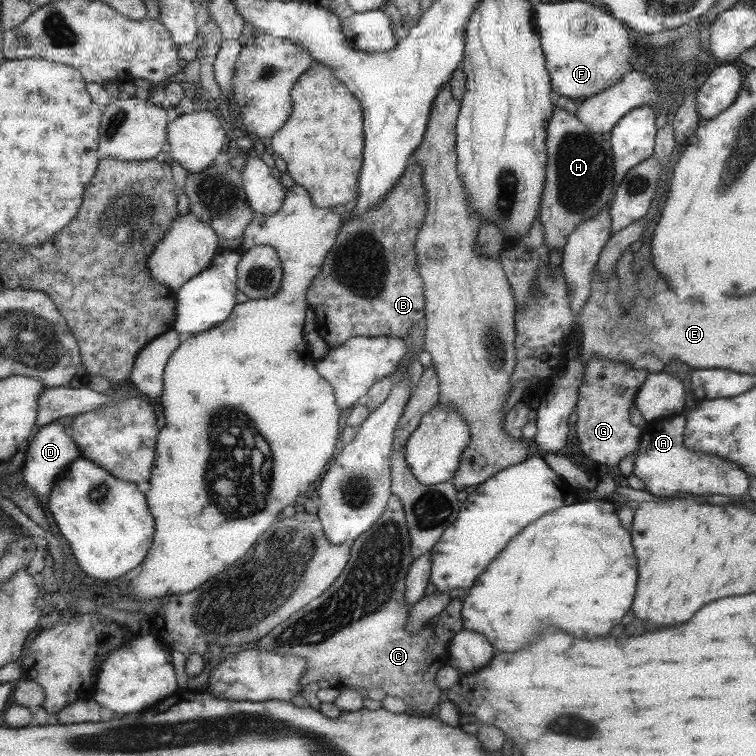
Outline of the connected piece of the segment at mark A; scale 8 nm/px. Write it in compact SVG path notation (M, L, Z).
M684 415L649 421L643 426L638 448L633 458L633 476L637 476L644 490L657 497L674 497L676 494L694 494L717 500L719 497L743 496L747 493L748 474L736 464L719 458L714 454L705 454L698 450L689 452L684 447Z

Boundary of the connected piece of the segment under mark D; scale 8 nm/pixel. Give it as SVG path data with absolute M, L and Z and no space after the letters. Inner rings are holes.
M46 424L33 431L26 450L25 460L19 470L19 474L25 484L47 502L48 494L52 490L53 483L60 478L60 474L68 470L72 462L79 457L75 448L75 442L71 442L69 436L65 436L63 428L59 424Z

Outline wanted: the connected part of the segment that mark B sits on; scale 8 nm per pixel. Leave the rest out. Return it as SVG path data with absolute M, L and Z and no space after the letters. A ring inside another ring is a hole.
M419 163L408 164L401 180L386 198L356 218L343 220L334 246L325 256L320 274L306 292L307 306L316 316L316 328L332 350L354 335L364 337L393 336L405 339L408 332L424 318L426 302L424 282L416 263L416 236L424 224L428 205L426 190L421 182L422 168Z

